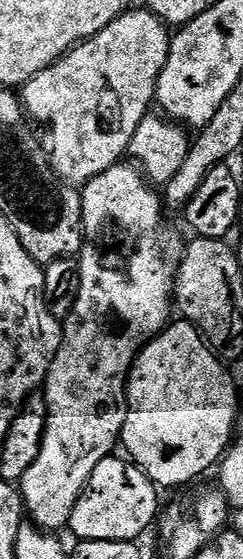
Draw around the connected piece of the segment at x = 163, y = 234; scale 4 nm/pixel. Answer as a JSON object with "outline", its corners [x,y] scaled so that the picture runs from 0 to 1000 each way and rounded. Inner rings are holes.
{"outline":[[[486,293],[440,301],[407,315],[391,315],[370,326],[354,326],[333,340],[333,401],[342,406],[342,438],[325,456],[333,499],[325,501],[321,533],[305,540],[300,555],[284,565],[263,571],[259,589],[251,592],[251,621],[210,651],[202,669],[185,676],[177,703],[185,721],[193,723],[193,766],[177,780],[177,794],[160,801],[160,816],[144,816],[144,830],[95,844],[78,864],[78,882],[99,911],[136,939],[156,941],[165,948],[189,952],[251,952],[267,948],[292,930],[292,916],[309,916],[309,902],[325,887],[350,878],[350,868],[374,859],[374,844],[407,828],[453,818],[469,810],[465,803],[486,803],[498,787],[498,767],[514,757],[514,730],[523,725],[523,685],[531,680],[531,664],[547,658],[547,646],[560,644],[580,624],[617,605],[663,596],[683,583],[700,581],[695,553],[708,556],[720,547],[720,499],[728,479],[745,472],[745,456],[753,453],[753,433],[741,433],[704,413],[679,406],[679,383],[663,377],[671,370],[671,354],[658,345],[605,324],[593,311],[560,295]]]}

